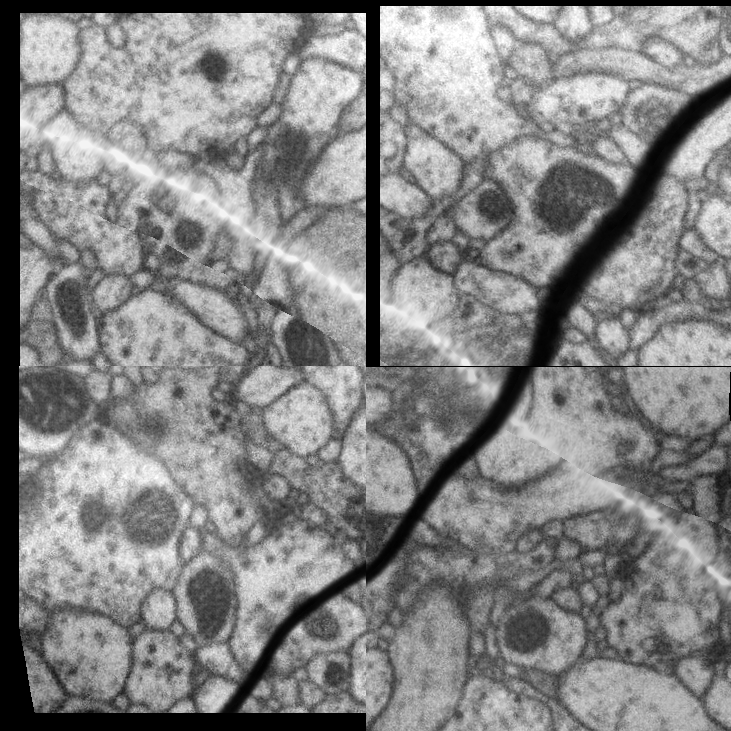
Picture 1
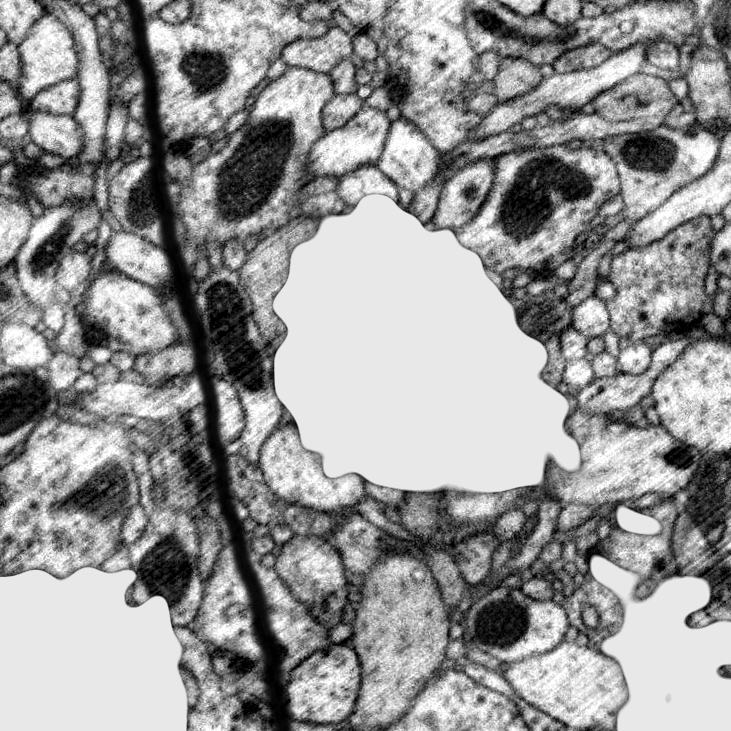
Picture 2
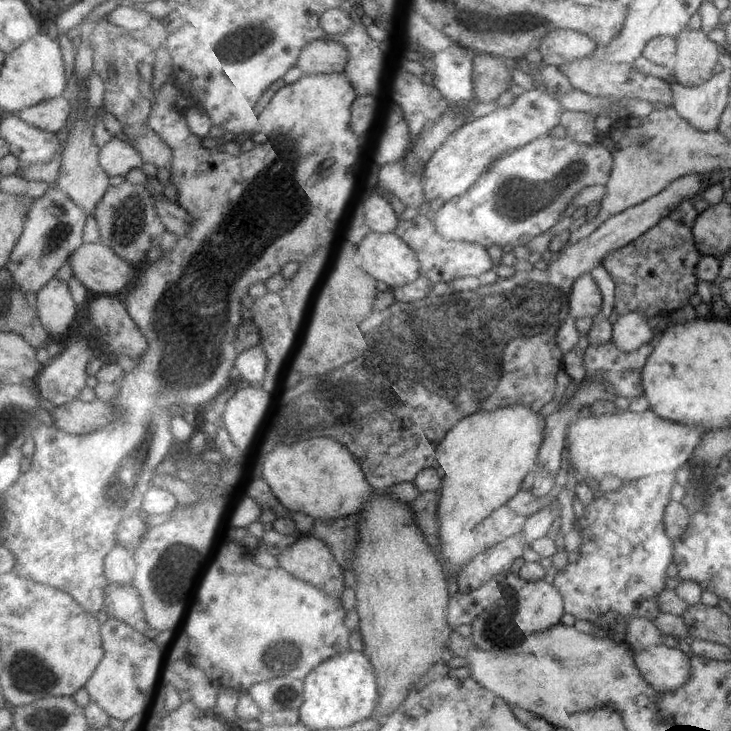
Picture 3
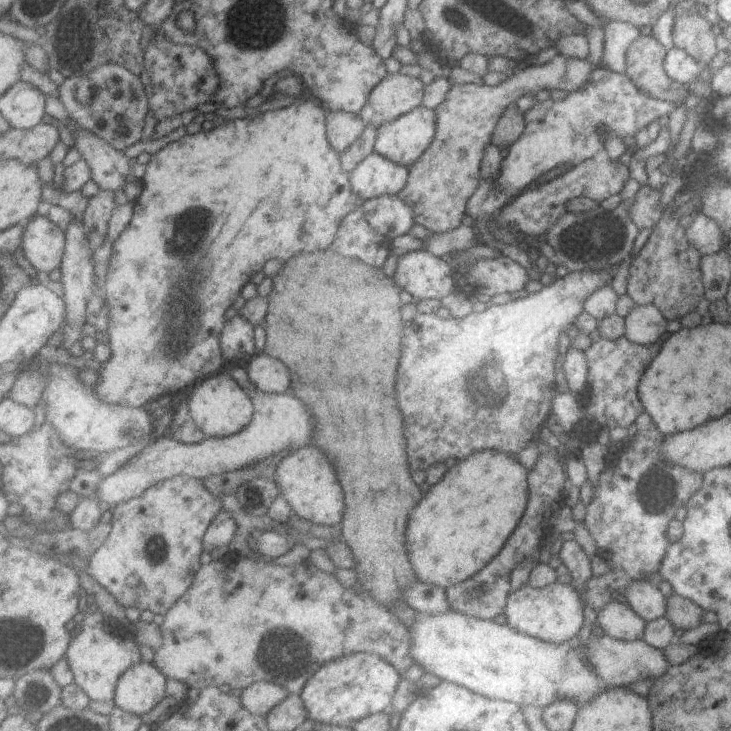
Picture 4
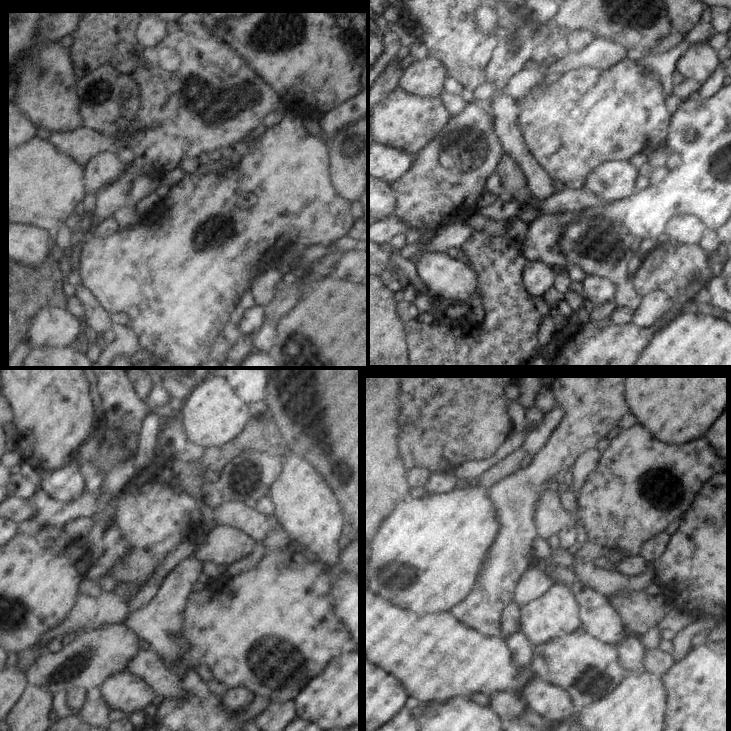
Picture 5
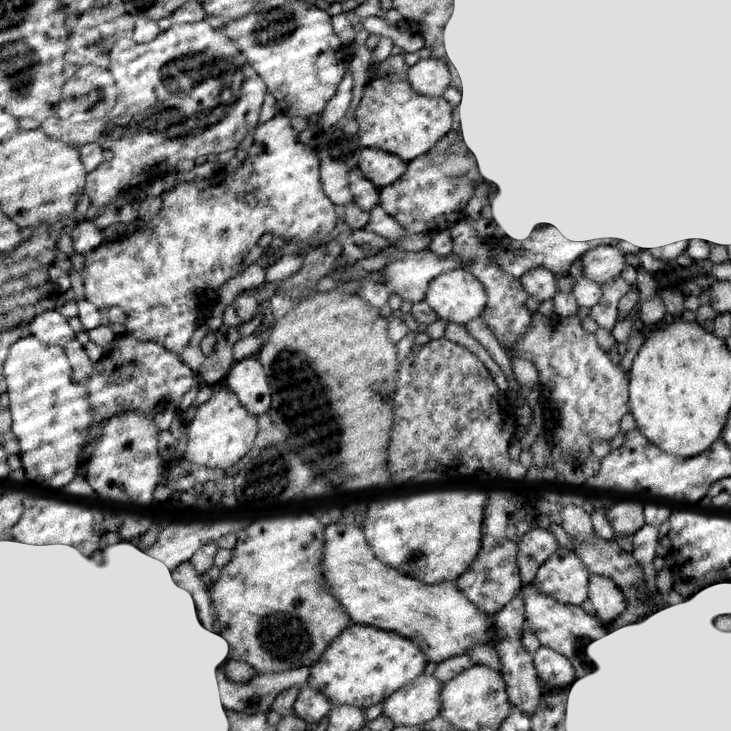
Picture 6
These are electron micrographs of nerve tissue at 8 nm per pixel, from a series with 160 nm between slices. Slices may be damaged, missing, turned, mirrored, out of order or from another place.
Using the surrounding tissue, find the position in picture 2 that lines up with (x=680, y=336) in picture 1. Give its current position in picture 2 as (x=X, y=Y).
(x=706, y=362)

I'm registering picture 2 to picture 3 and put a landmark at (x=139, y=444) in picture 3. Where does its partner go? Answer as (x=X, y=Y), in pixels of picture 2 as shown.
(x=132, y=425)

